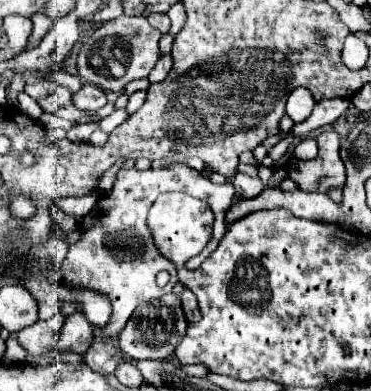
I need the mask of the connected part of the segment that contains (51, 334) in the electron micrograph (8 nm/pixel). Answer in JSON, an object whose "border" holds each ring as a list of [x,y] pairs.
{"border":[[[58,313],[52,319],[36,321],[34,325],[18,331],[18,343],[30,353],[30,355],[42,355],[56,347],[56,341],[62,333],[64,317]]]}

